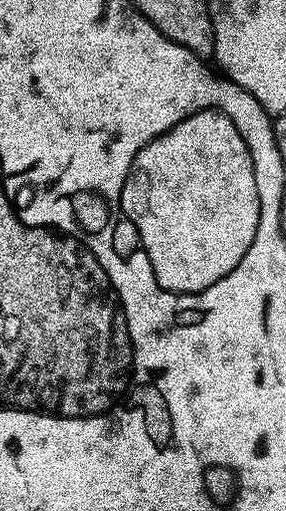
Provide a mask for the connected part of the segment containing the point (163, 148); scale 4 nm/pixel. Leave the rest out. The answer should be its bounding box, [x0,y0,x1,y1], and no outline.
[121,110,262,294]

